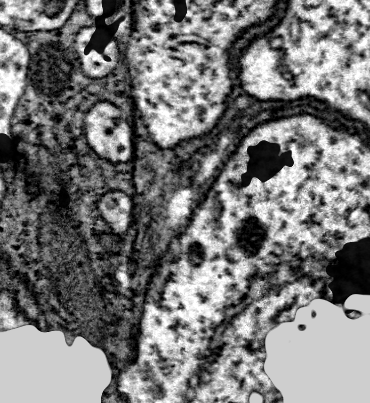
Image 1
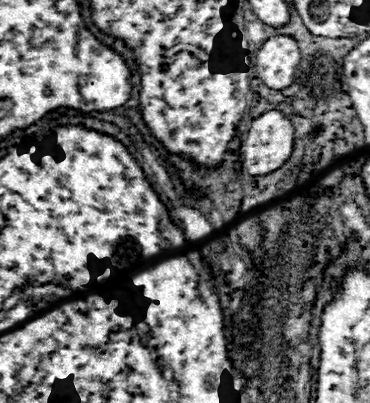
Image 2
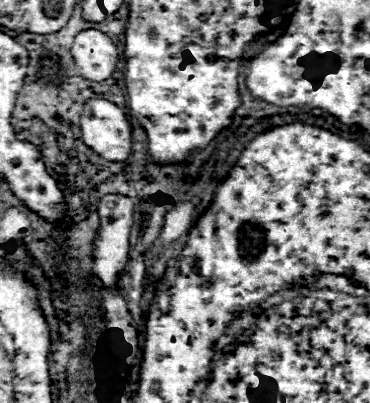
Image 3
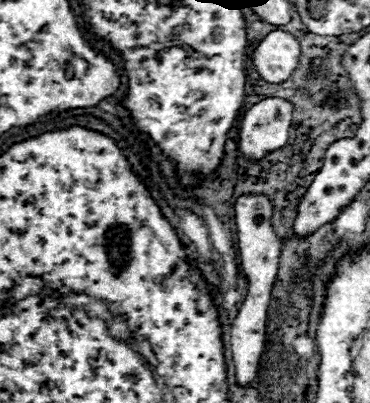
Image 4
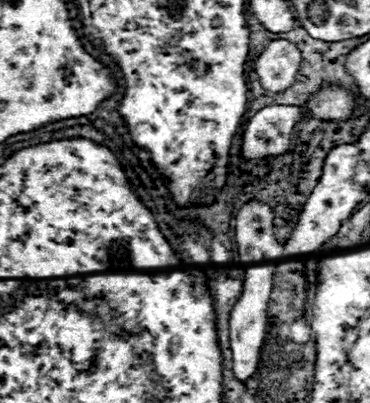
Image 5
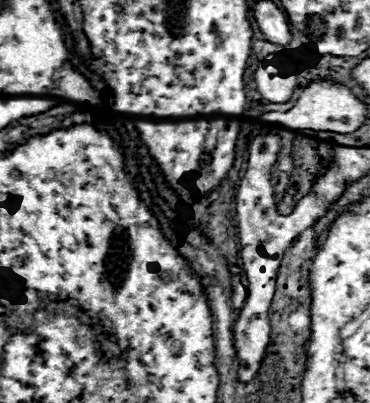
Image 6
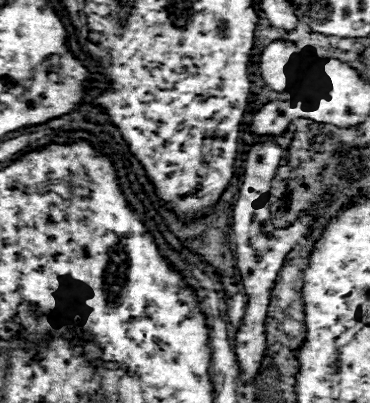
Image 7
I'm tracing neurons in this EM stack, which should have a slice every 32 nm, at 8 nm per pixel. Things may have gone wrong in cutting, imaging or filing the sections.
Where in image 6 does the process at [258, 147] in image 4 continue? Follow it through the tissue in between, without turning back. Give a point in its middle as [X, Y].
[326, 106]

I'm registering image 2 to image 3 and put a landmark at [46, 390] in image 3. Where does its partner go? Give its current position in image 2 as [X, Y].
[319, 381]

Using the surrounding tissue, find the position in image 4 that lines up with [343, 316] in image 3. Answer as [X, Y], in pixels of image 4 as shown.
[26, 316]

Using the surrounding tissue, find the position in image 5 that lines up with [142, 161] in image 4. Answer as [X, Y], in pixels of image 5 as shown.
[143, 174]

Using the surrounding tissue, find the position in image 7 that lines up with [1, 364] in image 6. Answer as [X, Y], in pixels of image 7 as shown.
[0, 369]

